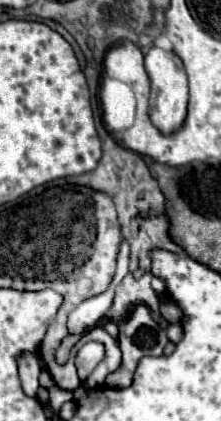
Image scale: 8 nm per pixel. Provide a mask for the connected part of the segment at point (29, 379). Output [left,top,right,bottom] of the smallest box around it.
[18,352,40,396]

